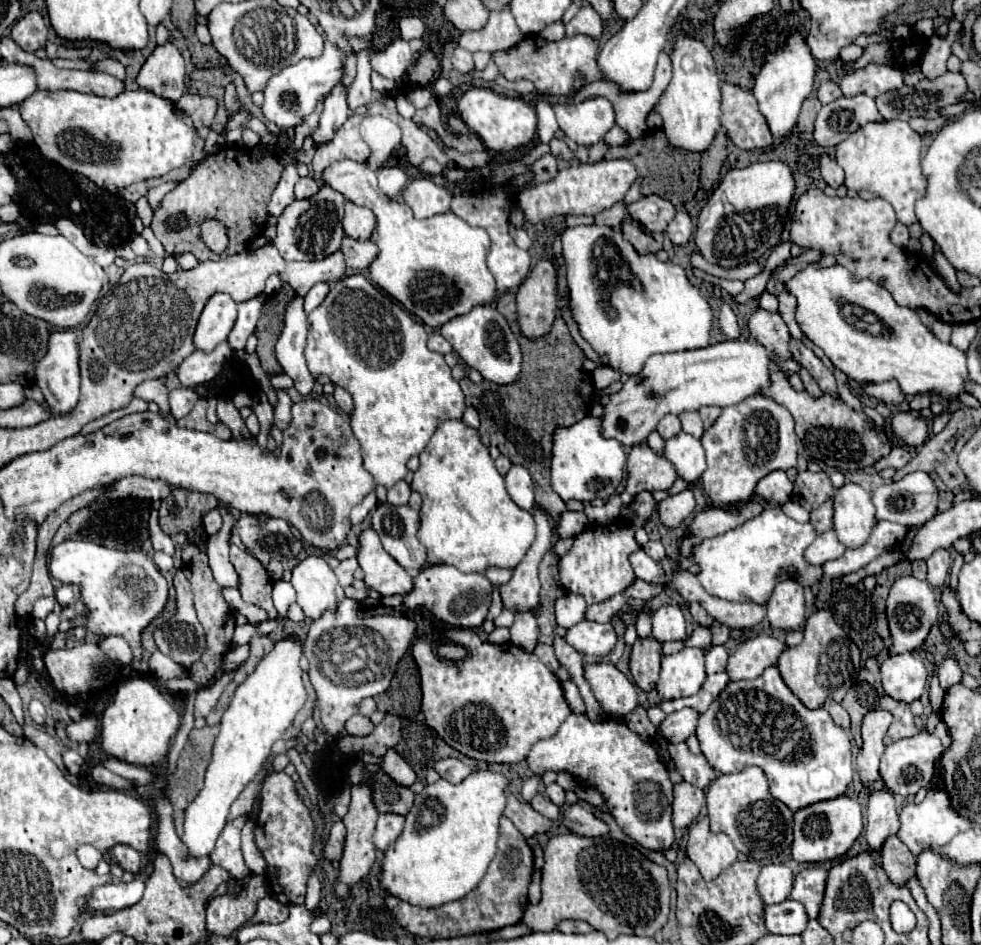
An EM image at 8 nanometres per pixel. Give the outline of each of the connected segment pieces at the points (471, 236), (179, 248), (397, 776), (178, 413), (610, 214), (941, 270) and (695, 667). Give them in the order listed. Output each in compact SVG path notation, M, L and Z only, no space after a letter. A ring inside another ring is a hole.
M351 159L337 161L325 171L323 179L329 187L343 193L345 199L365 205L375 213L379 257L369 267L371 282L403 303L423 324L439 329L449 319L495 301L495 279L485 263L491 245L485 229L471 227L453 213L415 219L401 199L393 201L379 191L377 175L365 163Z
M225 147L217 151L215 155L209 155L201 165L193 169L193 173L185 181L181 181L171 193L163 197L161 205L153 213L151 229L155 237L163 243L167 253L179 255L179 253L189 251L199 261L205 261L205 259L215 259L217 253L213 253L203 243L199 229L205 221L215 219L215 221L225 223L229 229L229 249L219 257L241 253L247 249L251 239L263 233L265 221L269 217L267 203L269 203L273 189L277 187L281 179L283 169L285 167L271 155L253 163L247 151ZM197 187L199 187L199 193L197 193Z
M395 749L387 751L387 755L383 757L383 763L381 763L381 769L385 773L389 773L389 777L393 777L393 781L397 781L397 785L411 787L415 783L415 779L417 779L413 769L397 755Z
M185 387L173 389L173 391L169 393L169 403L171 403L173 419L185 417L185 415L193 409L193 405L197 403L197 399L199 399L199 395L197 395L193 389L185 389Z
M617 203L617 205L605 209L603 213L595 215L595 225L607 225L607 227L619 229L621 223L623 223L623 219L625 219L625 213L627 213L625 203Z
M935 249L935 253L933 253L933 265L935 265L935 269L937 269L937 273L949 283L949 287L953 287L955 291L959 291L961 287L957 285L957 277L955 277L955 269L951 267L951 263L945 259L945 255L939 251L939 249Z
M685 647L675 655L661 659L661 677L657 693L661 699L695 695L705 681L705 653L697 647Z

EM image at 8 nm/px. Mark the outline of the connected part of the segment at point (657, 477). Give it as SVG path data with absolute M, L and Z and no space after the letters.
M639 443L627 455L627 487L621 493L621 499L629 505L637 493L645 489L669 489L675 479L675 467L665 457L655 455L647 443Z

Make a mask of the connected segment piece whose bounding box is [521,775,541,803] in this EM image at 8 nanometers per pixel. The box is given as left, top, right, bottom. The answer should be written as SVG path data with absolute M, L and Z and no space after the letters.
M531 777L529 781L525 781L525 785L523 785L523 789L521 789L521 795L523 795L523 801L525 803L529 803L531 799L533 799L533 795L537 793L537 787L539 787L539 781L541 781L541 777Z

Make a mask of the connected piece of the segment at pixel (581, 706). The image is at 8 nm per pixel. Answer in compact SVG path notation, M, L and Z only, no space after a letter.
M561 681L561 689L563 689L565 701L571 707L571 711L573 713L585 713L585 703L583 703L583 699L579 695L577 685L573 685L573 681Z

